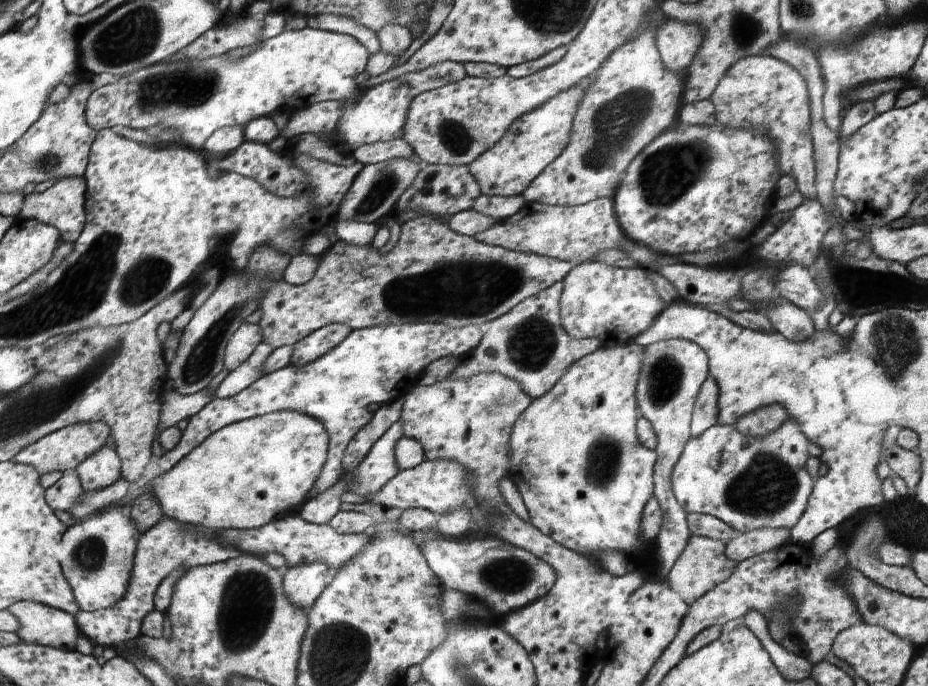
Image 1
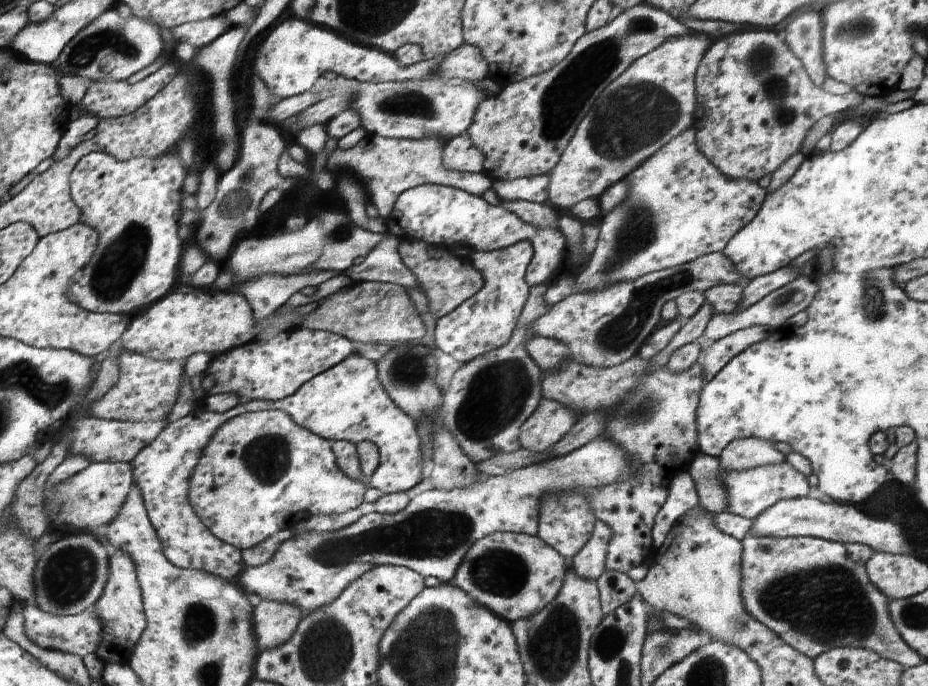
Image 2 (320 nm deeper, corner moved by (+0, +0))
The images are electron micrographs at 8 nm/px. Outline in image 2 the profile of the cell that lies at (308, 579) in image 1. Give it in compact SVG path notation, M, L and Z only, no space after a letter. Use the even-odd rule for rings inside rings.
M259 600L254 617L256 636L264 648L284 645L299 628L302 618L301 610L293 604Z

